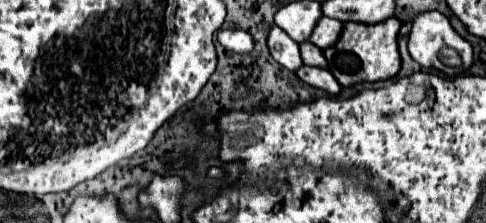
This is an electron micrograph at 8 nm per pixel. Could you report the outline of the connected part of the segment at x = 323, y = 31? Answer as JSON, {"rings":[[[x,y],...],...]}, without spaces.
{"rings":[[[321,17],[309,37],[309,41],[313,45],[317,45],[319,49],[327,49],[329,45],[333,45],[333,41],[337,41],[339,37],[339,31],[341,31],[343,23],[339,23],[337,19],[331,19],[331,17]]]}

